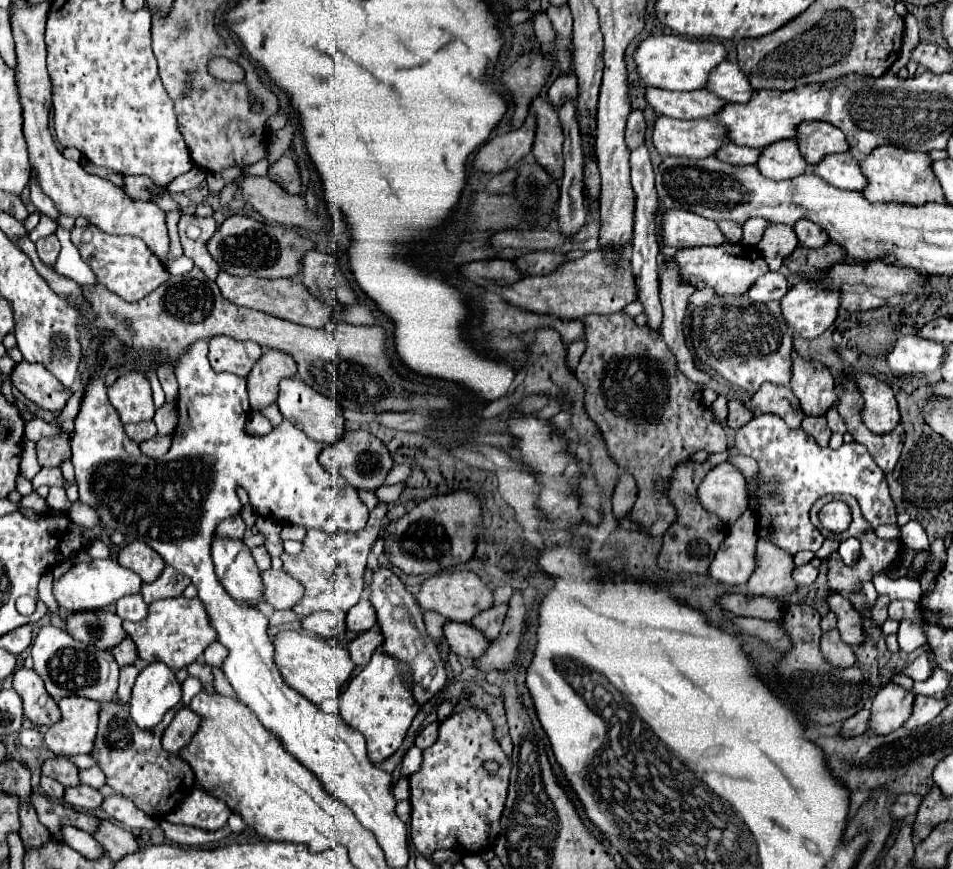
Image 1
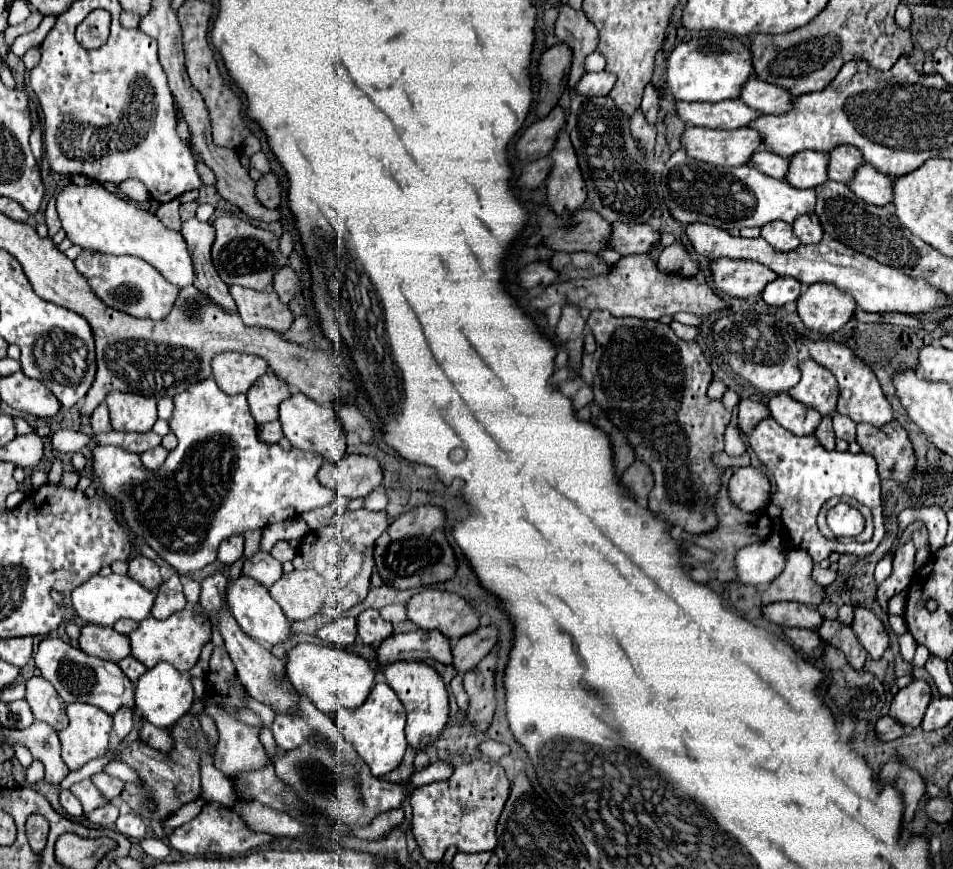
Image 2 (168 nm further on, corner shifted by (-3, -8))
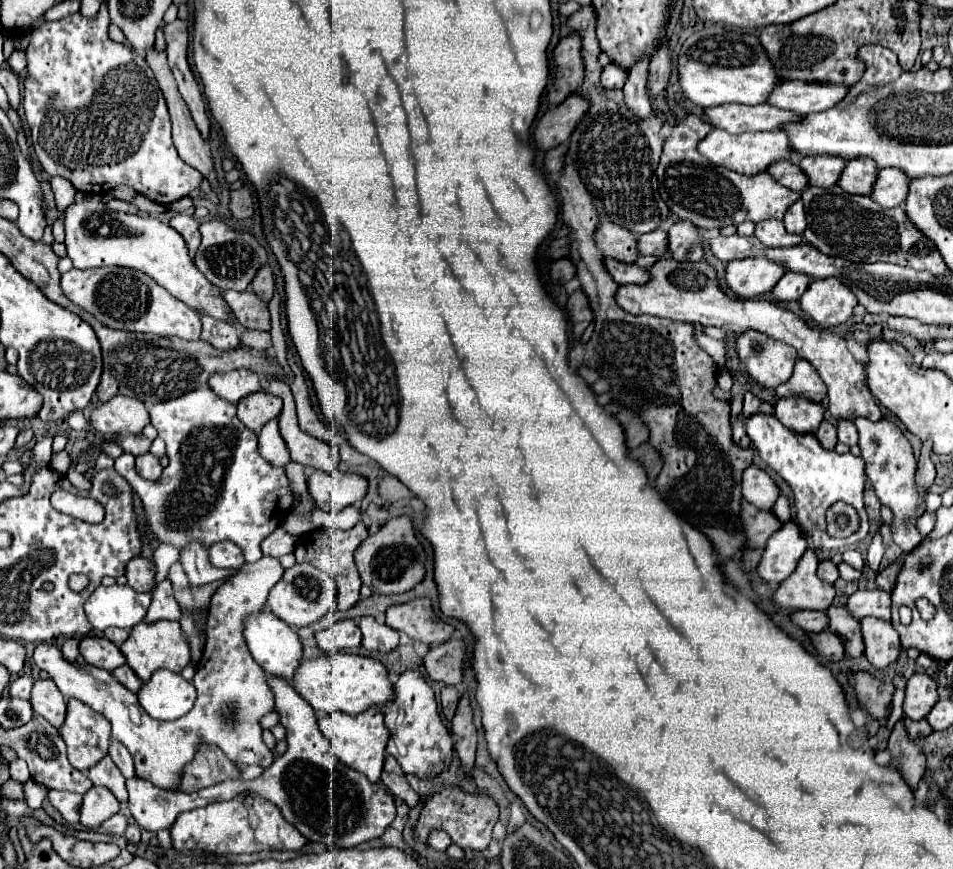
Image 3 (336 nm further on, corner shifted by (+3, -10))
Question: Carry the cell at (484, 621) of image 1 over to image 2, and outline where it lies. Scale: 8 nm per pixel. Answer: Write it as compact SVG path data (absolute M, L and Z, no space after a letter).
M480 627L456 641L452 645L452 667L458 673L474 669L496 645L496 627Z

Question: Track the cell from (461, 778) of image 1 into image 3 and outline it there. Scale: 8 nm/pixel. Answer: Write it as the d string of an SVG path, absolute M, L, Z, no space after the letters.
M454 787L454 789L442 789L442 791L434 793L424 803L414 831L422 843L428 843L430 831L440 829L440 831L446 831L450 835L454 845L458 845L462 849L482 851L492 841L492 827L496 825L496 821L498 821L498 805L486 791L478 789L474 793L466 793L464 789Z

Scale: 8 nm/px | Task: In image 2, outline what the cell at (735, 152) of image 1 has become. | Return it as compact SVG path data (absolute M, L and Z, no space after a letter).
M760 149L758 153L752 155L748 167L760 169L762 173L774 177L774 179L784 179L788 173L788 159L780 157L778 153L772 153L768 149Z

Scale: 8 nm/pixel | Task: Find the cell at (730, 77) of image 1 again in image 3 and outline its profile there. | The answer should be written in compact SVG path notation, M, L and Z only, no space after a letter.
M784 81L770 91L766 103L778 109L792 111L796 115L808 115L834 107L834 103L842 101L846 91L848 87L826 87L820 83Z

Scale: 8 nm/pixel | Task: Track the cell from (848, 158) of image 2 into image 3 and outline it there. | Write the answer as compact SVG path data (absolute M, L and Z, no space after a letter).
M854 157L846 161L846 167L838 179L838 187L846 193L854 195L870 195L870 187L874 183L874 175L878 173L878 167L872 159L866 157Z

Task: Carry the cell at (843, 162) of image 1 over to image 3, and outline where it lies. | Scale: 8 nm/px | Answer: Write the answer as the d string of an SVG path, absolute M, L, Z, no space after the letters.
M880 169L870 199L880 203L880 207L898 207L906 199L908 177L898 169Z

